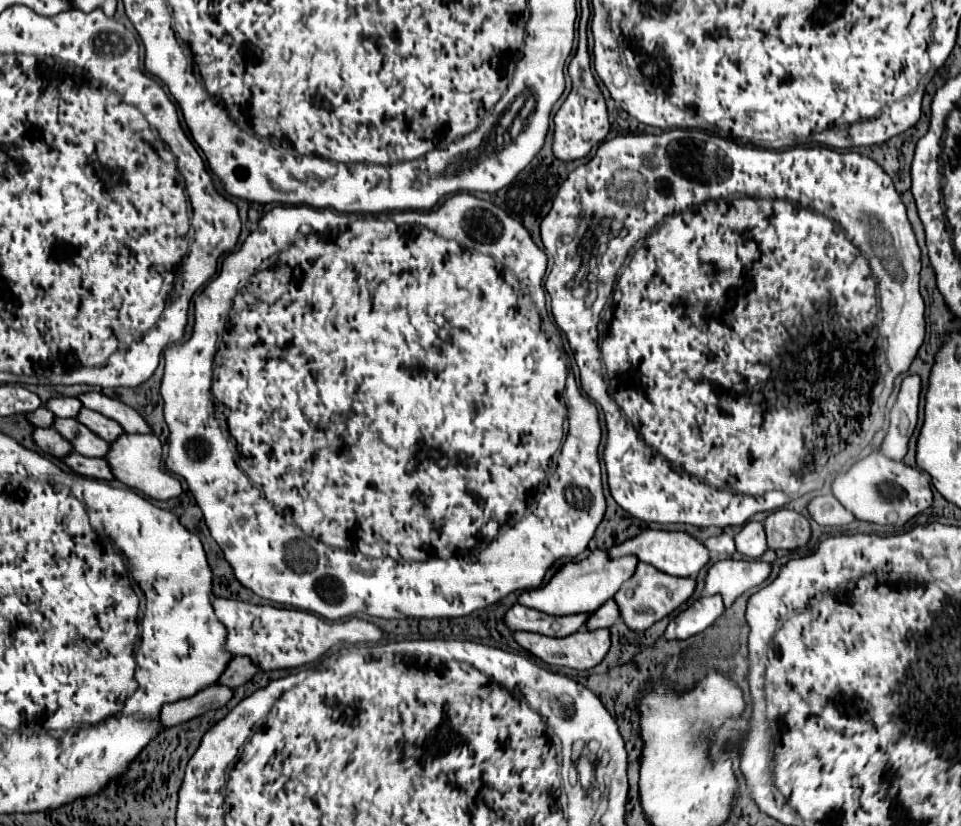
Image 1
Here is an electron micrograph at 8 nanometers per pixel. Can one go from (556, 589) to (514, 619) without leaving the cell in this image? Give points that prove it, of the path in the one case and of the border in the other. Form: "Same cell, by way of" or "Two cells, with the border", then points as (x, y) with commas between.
Two cells, with the border (517, 603), (522, 604), (523, 606), (527, 606), (527, 608), (538, 610), (539, 612), (550, 614), (554, 617), (569, 617), (573, 614), (590, 613)

